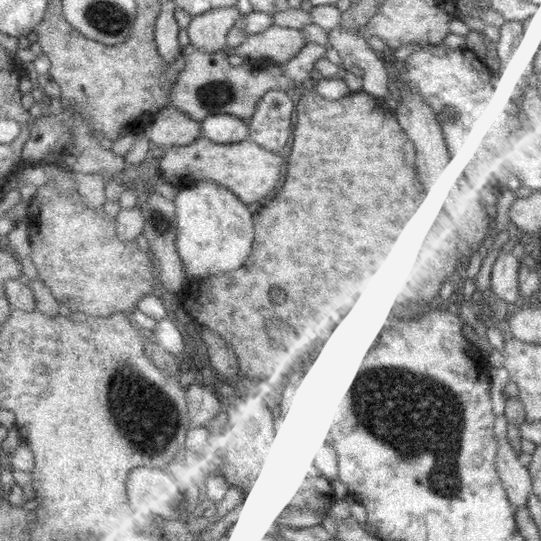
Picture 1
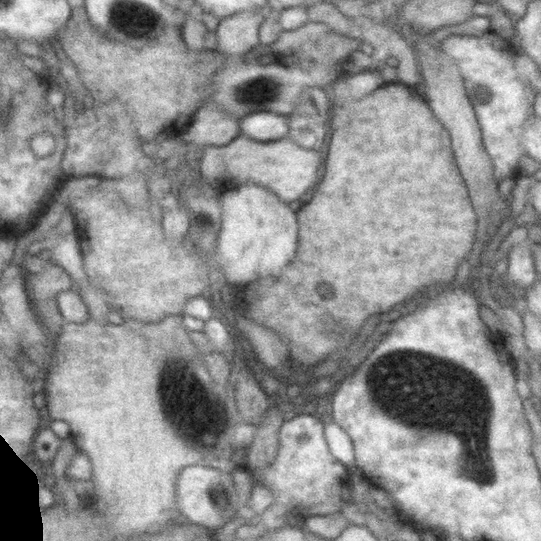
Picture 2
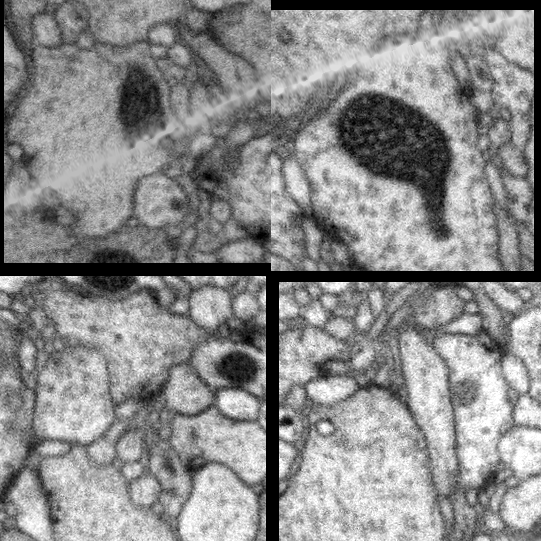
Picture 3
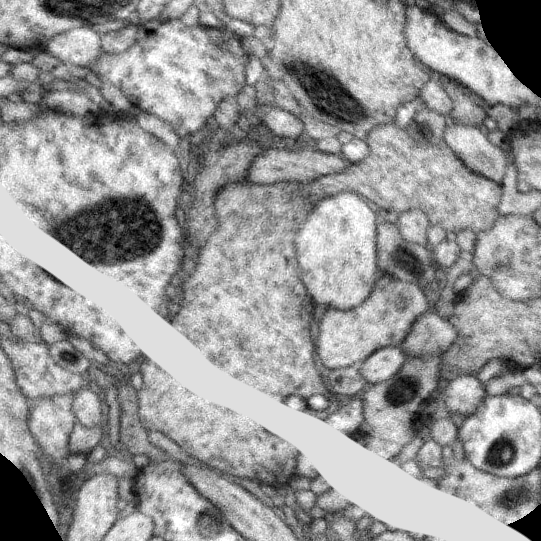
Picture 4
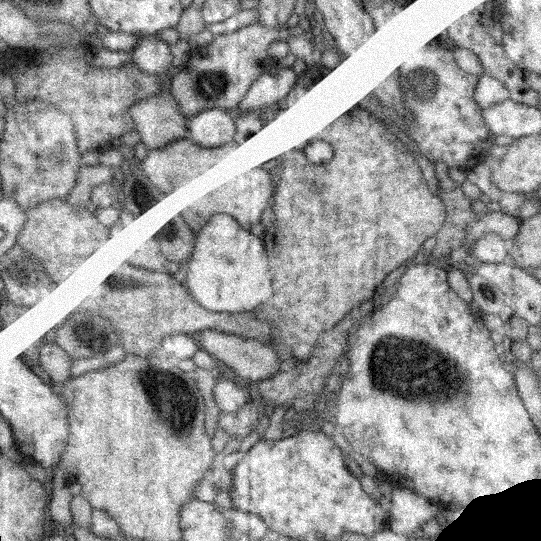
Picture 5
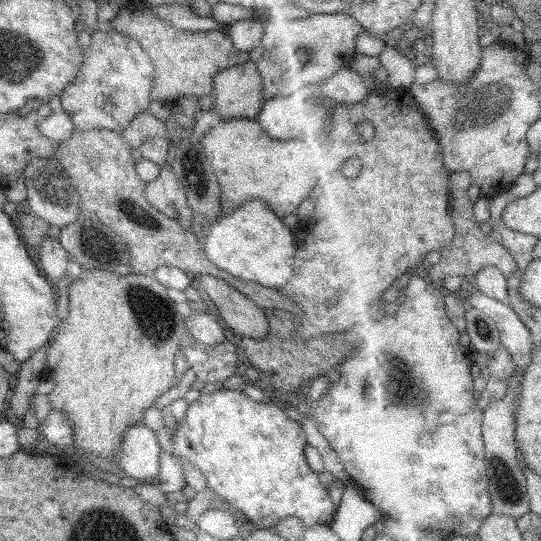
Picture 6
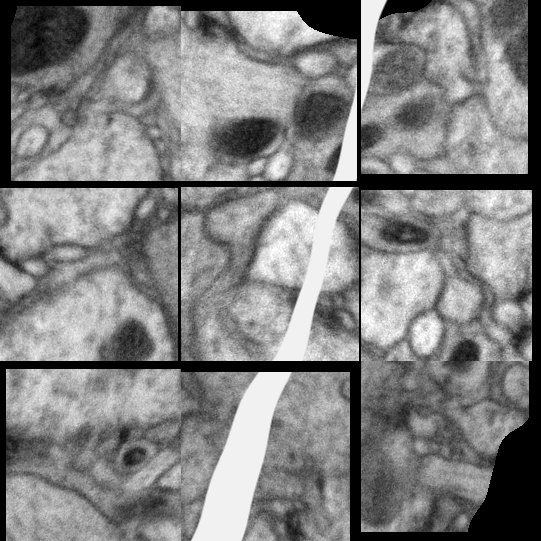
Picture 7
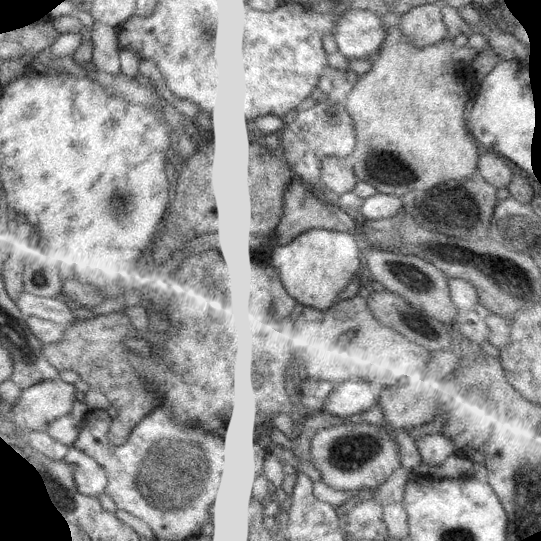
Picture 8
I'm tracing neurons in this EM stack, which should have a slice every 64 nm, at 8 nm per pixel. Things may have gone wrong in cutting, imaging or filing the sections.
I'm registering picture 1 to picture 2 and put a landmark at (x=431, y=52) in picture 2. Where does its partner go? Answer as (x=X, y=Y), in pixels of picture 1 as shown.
(x=398, y=66)

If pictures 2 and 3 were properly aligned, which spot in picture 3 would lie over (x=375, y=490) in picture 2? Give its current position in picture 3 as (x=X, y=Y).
(x=329, y=239)

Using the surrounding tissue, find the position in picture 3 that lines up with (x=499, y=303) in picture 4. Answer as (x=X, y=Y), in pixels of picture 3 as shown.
(x=118, y=357)

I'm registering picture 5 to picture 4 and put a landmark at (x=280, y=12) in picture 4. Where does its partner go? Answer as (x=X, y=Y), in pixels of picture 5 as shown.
(x=189, y=506)

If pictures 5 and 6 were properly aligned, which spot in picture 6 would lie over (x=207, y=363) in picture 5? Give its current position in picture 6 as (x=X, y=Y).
(x=198, y=300)

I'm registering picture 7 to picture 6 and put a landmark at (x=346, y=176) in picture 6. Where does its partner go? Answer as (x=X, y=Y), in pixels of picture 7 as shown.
(x=345, y=380)

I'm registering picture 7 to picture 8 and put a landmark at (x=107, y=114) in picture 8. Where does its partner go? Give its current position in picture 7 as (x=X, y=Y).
(x=65, y=311)

